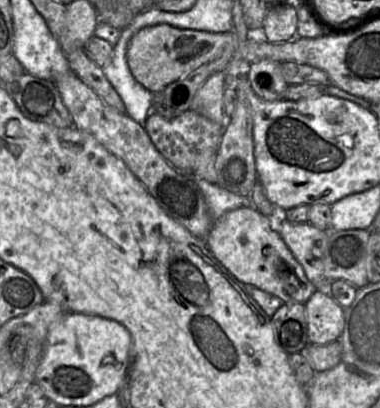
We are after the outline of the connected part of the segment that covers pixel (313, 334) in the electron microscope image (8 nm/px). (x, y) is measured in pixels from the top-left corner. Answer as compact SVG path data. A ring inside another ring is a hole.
M316 291L305 303L308 343L325 345L339 340L345 326L345 309L329 292Z

